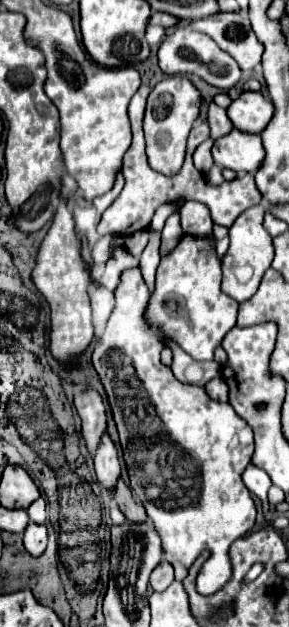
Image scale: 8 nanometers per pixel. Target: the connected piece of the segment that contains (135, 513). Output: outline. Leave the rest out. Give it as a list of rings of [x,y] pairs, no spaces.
[[[122,479],[118,481],[118,487],[114,489],[114,495],[112,495],[112,497],[116,499],[120,511],[126,515],[126,519],[128,519],[130,523],[146,523],[146,521],[148,521],[144,507],[134,501],[128,485],[126,485]]]

